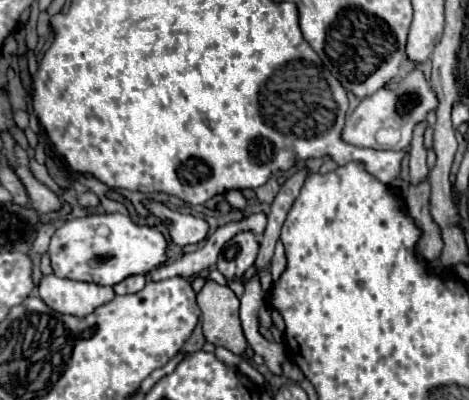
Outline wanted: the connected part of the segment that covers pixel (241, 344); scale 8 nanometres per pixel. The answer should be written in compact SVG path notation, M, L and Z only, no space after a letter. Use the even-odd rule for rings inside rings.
M209 279L197 295L197 305L201 309L205 339L243 357L247 351L247 341L239 323L237 295L229 287L217 285Z

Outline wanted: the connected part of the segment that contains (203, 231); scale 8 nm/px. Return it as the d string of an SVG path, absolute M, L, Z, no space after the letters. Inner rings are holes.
M145 199L143 205L145 205L145 209L149 209L149 213L153 213L155 217L161 217L169 225L173 243L177 243L181 247L189 245L189 243L201 243L209 233L209 223L203 217L171 211L163 203L151 201L151 199Z

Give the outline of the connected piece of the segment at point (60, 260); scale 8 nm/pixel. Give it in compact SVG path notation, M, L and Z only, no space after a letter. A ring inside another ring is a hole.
M103 213L71 219L61 225L49 245L51 267L57 277L93 281L97 285L117 285L131 275L147 275L167 261L167 239L149 225L137 225L129 215Z

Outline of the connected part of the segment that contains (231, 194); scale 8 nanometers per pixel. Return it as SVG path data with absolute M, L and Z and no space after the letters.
M231 190L225 194L226 201L233 207L242 209L247 207L247 200L239 190Z

